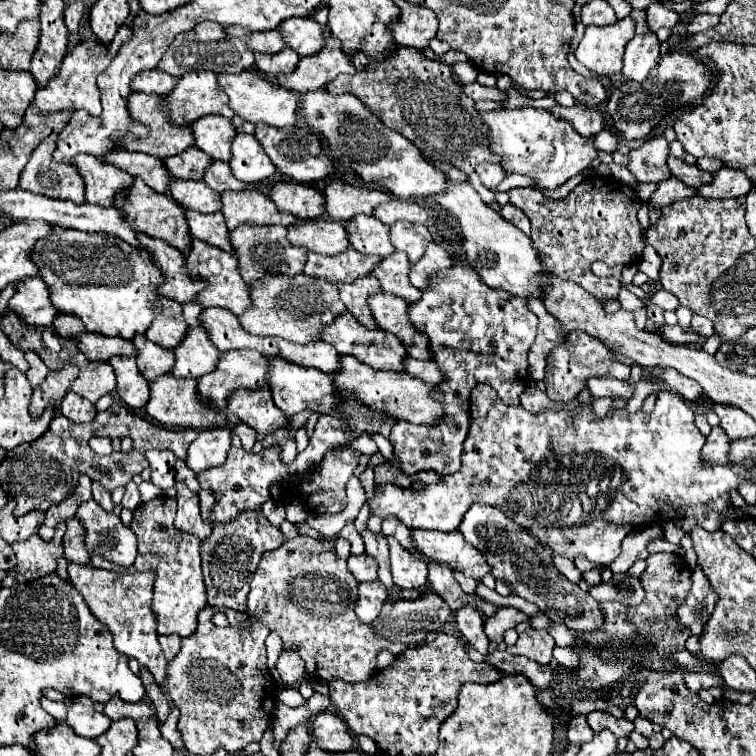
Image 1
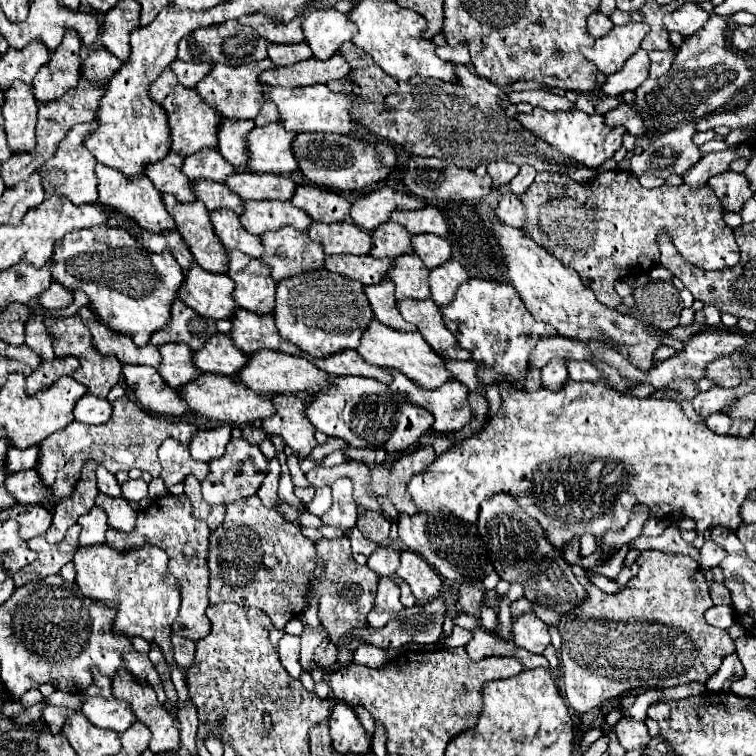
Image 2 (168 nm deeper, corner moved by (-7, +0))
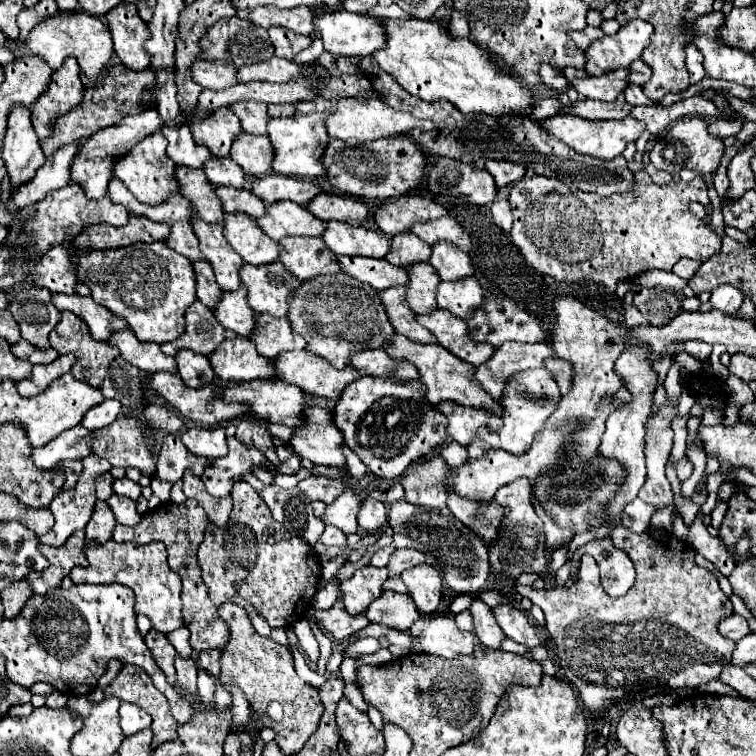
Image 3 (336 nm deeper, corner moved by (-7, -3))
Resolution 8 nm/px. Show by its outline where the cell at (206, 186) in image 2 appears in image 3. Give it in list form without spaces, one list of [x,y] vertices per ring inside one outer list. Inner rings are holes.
[[[215,187],[217,197],[221,199],[223,211],[227,213],[235,213],[235,211],[243,211],[251,217],[261,217],[265,215],[265,203],[253,195],[249,189],[235,189],[235,187]]]

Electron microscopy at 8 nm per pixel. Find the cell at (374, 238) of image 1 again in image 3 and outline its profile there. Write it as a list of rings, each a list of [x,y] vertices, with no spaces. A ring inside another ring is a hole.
[[[405,231],[401,235],[391,237],[391,249],[389,249],[389,255],[385,255],[385,261],[399,267],[401,265],[411,267],[413,263],[427,261],[429,255],[431,255],[431,245],[423,243],[411,231]]]

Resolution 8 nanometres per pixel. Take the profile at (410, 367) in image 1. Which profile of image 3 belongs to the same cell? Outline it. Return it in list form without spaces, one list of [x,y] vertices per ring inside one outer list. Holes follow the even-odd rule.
[[[505,343],[489,361],[477,367],[477,381],[493,399],[501,399],[503,385],[511,375],[525,369],[543,367],[545,359],[555,357],[549,343]]]

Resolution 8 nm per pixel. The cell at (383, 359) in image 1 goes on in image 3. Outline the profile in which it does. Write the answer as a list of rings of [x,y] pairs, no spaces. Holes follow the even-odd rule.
[[[393,333],[393,339],[389,339],[389,343],[385,343],[385,353],[395,359],[397,363],[401,361],[409,361],[411,365],[415,365],[415,369],[421,375],[421,383],[425,385],[425,399],[429,399],[429,403],[437,405],[439,401],[455,401],[461,405],[473,405],[473,407],[483,407],[489,409],[497,415],[501,415],[501,407],[493,401],[491,395],[487,395],[479,383],[473,379],[473,371],[475,367],[471,363],[461,361],[459,357],[455,357],[453,353],[449,353],[447,349],[431,343],[431,345],[423,345],[411,339],[405,339],[399,333]]]

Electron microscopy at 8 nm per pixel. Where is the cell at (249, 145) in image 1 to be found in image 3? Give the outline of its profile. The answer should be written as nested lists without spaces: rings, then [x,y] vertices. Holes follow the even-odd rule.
[[[295,113],[291,117],[277,117],[269,119],[267,133],[273,145],[273,173],[287,175],[287,177],[321,177],[325,169],[321,165],[323,147],[329,143],[329,135],[323,125],[323,113]]]

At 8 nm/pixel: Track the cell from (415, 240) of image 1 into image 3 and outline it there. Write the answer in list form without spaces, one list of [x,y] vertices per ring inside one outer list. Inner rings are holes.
[[[435,243],[435,245],[431,245],[429,265],[435,267],[437,275],[443,281],[455,281],[455,279],[473,275],[469,255],[459,251],[453,243]]]

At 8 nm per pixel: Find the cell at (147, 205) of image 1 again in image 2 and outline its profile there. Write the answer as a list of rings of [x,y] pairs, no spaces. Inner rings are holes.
[[[163,194],[167,212],[175,218],[177,230],[189,244],[195,262],[213,274],[227,274],[229,256],[219,236],[213,230],[209,210],[201,202],[181,204],[173,196]]]

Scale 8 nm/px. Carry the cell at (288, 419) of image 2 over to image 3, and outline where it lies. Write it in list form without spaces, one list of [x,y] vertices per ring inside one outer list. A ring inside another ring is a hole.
[[[307,407],[305,425],[297,427],[289,439],[293,451],[317,465],[341,467],[345,457],[341,453],[343,435],[333,425],[331,411],[323,407]]]

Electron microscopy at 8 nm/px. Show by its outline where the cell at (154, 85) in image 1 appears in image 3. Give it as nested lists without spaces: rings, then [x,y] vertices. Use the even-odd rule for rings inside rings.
[[[195,61],[191,65],[191,77],[205,89],[225,89],[235,85],[235,65],[225,61]]]

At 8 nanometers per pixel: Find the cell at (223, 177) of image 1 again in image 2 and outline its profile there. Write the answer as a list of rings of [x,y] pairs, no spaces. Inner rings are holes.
[[[235,172],[227,186],[243,200],[291,200],[297,182],[279,174]]]

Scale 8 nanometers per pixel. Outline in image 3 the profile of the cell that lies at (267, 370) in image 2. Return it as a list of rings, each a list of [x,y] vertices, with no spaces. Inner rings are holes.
[[[305,349],[277,355],[273,359],[273,367],[277,367],[277,379],[301,387],[301,391],[309,397],[323,397],[333,401],[339,399],[341,391],[351,381],[365,375],[351,367],[339,371],[333,365],[325,363],[325,359]]]

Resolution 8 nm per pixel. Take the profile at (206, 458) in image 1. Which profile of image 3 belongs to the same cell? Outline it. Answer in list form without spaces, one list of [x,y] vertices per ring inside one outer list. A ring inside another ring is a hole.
[[[191,427],[185,433],[181,433],[181,441],[193,455],[201,455],[207,459],[221,457],[227,453],[227,441],[225,441],[225,429],[203,429],[203,427]]]

